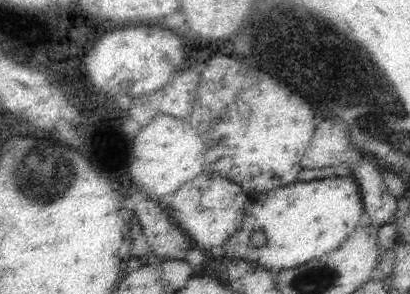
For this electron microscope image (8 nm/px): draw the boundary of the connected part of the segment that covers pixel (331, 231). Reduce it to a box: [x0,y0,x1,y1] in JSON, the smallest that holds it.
[212,174,364,272]

